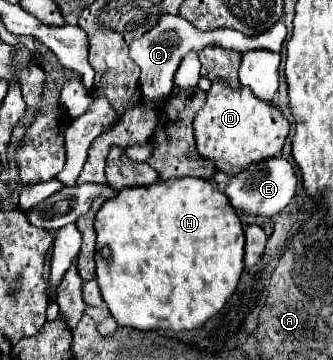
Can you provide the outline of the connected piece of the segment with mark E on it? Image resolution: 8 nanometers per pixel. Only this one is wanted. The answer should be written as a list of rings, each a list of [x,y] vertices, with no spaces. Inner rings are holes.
[[[275,156],[265,162],[251,164],[247,170],[243,170],[241,174],[237,174],[231,180],[229,180],[229,176],[217,172],[215,182],[225,184],[225,194],[235,208],[243,208],[247,214],[253,214],[253,216],[267,216],[269,218],[269,216],[279,214],[295,196],[297,176],[295,176],[293,166],[283,156]]]

